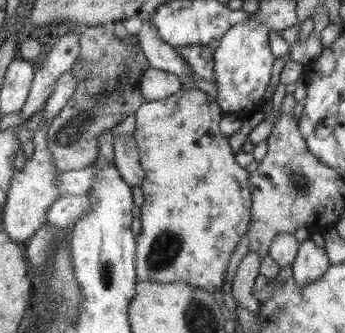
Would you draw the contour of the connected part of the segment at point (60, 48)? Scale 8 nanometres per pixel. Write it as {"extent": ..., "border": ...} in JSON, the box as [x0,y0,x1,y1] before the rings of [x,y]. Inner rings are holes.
{"extent":[20,27,80,128],"border":[[[72,27],[69,33],[59,35],[51,51],[44,53],[35,63],[34,79],[23,104],[20,114],[20,124],[26,128],[27,119],[33,116],[54,90],[54,83],[60,74],[71,71],[80,53],[80,38]]]}

